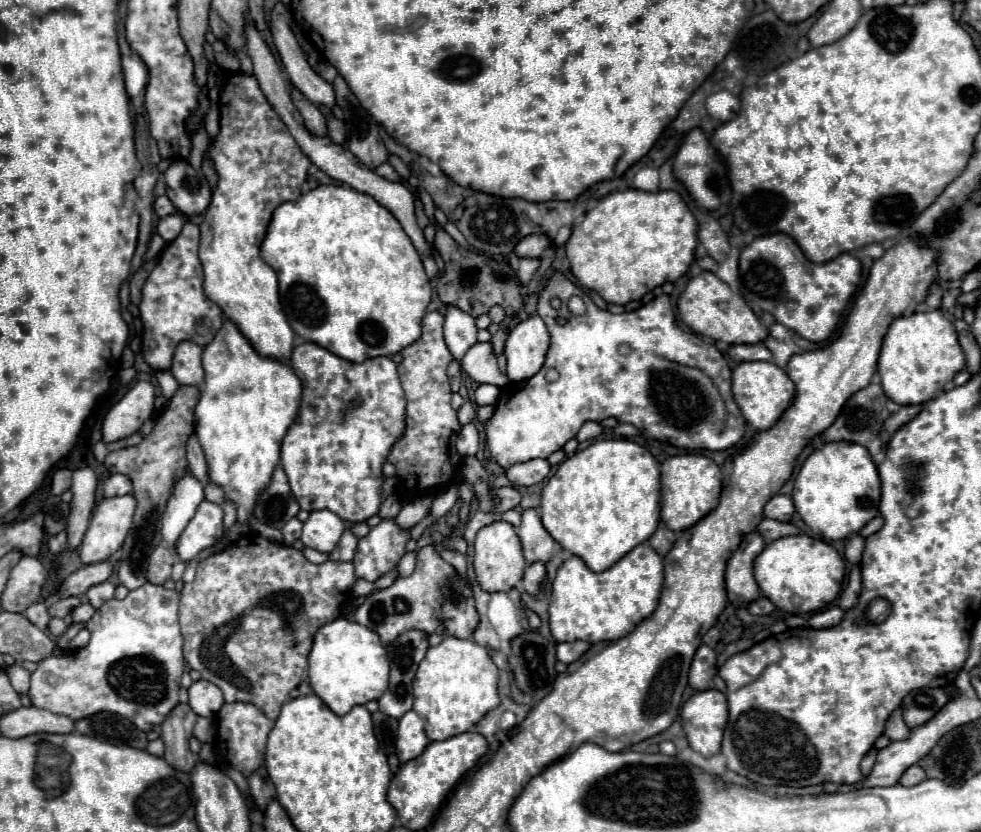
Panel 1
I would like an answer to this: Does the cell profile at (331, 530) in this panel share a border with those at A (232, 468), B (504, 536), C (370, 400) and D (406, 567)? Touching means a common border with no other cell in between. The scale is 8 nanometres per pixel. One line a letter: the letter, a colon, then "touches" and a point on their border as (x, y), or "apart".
A: apart
B: apart
C: touches (330, 511)
D: apart

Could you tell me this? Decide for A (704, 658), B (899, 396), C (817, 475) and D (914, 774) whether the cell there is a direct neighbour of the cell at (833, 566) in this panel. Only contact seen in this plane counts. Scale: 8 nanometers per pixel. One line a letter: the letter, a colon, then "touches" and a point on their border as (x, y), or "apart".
A: apart
B: apart
C: touches (821, 538)
D: apart

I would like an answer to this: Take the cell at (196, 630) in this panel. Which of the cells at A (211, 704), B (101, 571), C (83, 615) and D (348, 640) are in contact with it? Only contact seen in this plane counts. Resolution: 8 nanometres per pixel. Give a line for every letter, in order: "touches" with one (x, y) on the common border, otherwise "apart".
A: touches (215, 685)
B: apart
C: apart
D: touches (312, 644)

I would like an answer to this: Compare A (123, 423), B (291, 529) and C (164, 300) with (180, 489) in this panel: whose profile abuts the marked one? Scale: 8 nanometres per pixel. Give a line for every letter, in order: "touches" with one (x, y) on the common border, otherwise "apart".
A: apart
B: apart
C: apart

